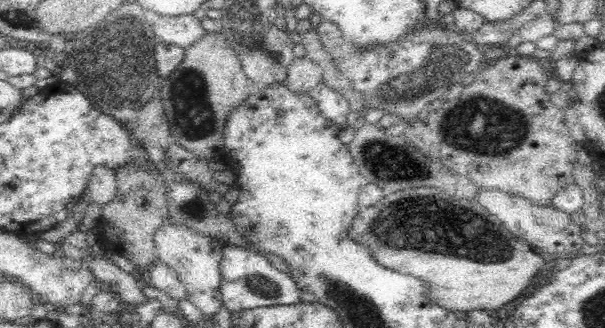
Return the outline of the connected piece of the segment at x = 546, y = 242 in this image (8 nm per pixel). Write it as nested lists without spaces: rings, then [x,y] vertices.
[[[479,188],[476,201],[493,214],[507,227],[513,235],[524,238],[525,243],[534,249],[549,254],[565,257],[577,254],[585,244],[581,232],[583,228],[571,221],[571,215],[557,210],[554,206],[535,205],[526,198],[513,196],[503,191]]]

